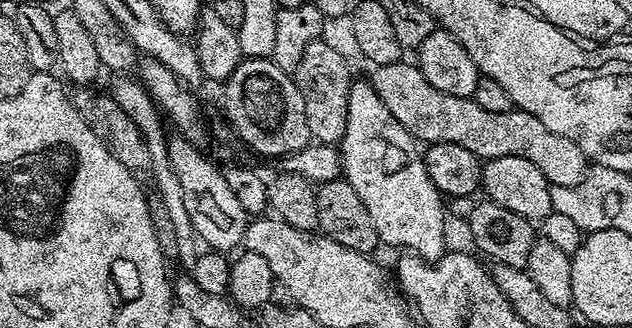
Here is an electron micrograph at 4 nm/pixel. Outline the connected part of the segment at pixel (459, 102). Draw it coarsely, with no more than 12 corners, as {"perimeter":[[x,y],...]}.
{"perimeter":[[415,63],[377,64],[386,110],[425,145],[521,156],[553,186],[589,170],[534,114],[434,90]]}

